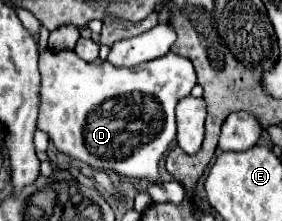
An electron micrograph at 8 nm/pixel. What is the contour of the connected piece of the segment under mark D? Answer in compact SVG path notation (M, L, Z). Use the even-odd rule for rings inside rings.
M42 51L40 53L40 115L38 115L38 129L48 135L54 147L70 155L78 161L84 161L92 169L98 171L114 171L120 177L136 177L148 179L151 183L162 185L160 179L160 161L170 143L176 139L176 117L174 109L180 99L188 97L192 87L196 85L196 71L190 59L166 53L164 57L152 59L144 65L136 65L132 69L114 67L108 61L102 63L86 63L74 51ZM150 105L150 115L144 113Z

